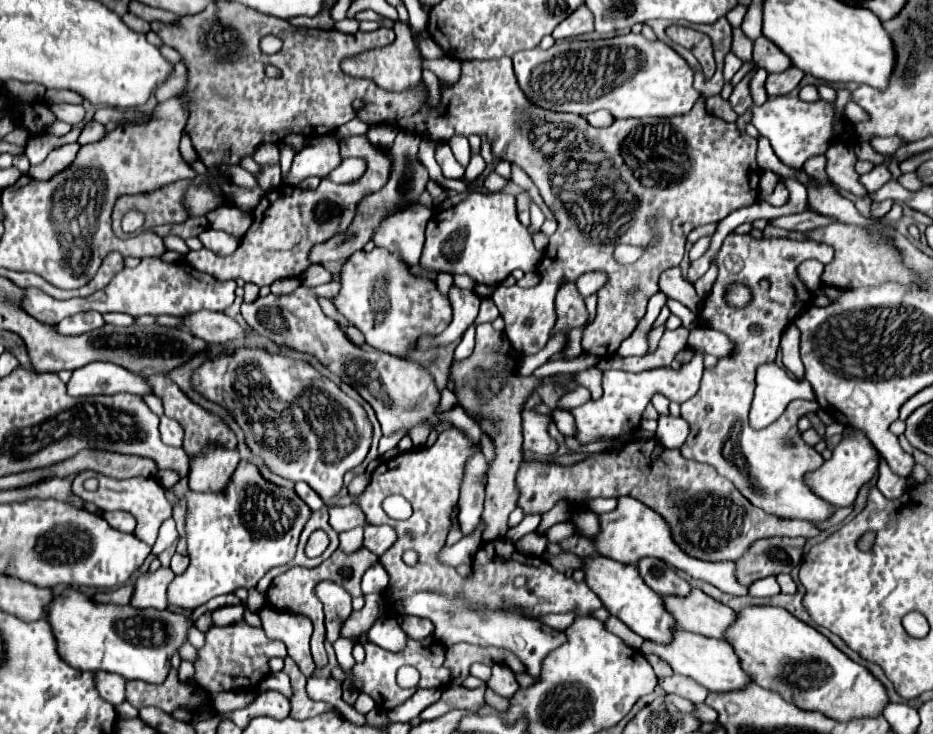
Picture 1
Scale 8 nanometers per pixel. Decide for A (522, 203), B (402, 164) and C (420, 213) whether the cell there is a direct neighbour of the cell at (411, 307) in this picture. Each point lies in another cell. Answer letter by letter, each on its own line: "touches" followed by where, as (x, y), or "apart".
A: apart
B: touches (354, 252)
C: touches (394, 254)

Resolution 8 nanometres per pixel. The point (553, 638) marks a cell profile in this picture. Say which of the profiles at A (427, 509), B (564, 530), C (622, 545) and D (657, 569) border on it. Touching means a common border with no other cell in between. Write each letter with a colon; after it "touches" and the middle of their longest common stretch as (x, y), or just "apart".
A: touches (467, 603)
B: apart
C: apart
D: apart

